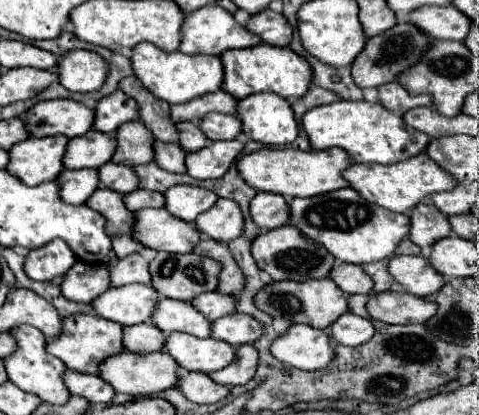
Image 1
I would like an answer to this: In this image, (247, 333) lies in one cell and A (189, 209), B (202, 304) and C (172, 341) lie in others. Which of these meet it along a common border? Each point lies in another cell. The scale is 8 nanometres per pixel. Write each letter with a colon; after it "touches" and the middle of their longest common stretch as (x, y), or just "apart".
A: apart
B: touches (222, 316)
C: touches (223, 341)

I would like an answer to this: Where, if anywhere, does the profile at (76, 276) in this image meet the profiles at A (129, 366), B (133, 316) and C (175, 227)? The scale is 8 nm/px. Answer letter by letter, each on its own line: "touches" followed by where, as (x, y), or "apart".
A: apart
B: touches (100, 293)
C: apart

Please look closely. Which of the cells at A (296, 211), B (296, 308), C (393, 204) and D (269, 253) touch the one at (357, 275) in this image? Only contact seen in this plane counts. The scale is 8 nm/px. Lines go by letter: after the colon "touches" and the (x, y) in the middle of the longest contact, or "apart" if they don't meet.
A: touches (349, 262)
B: touches (337, 286)
C: apart
D: touches (330, 269)

